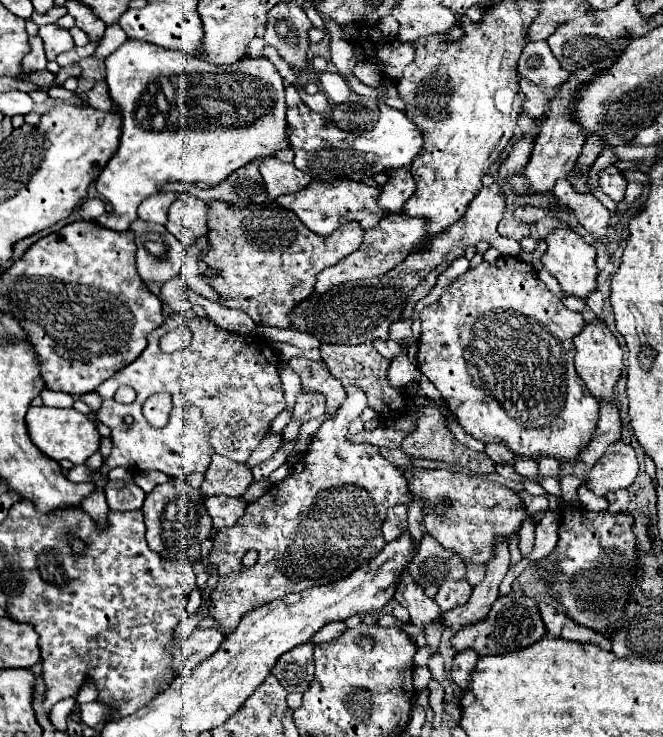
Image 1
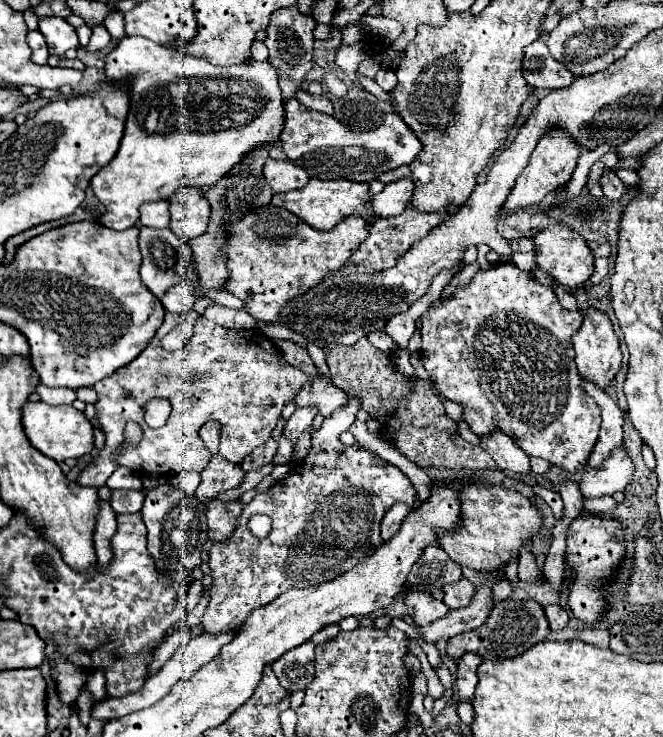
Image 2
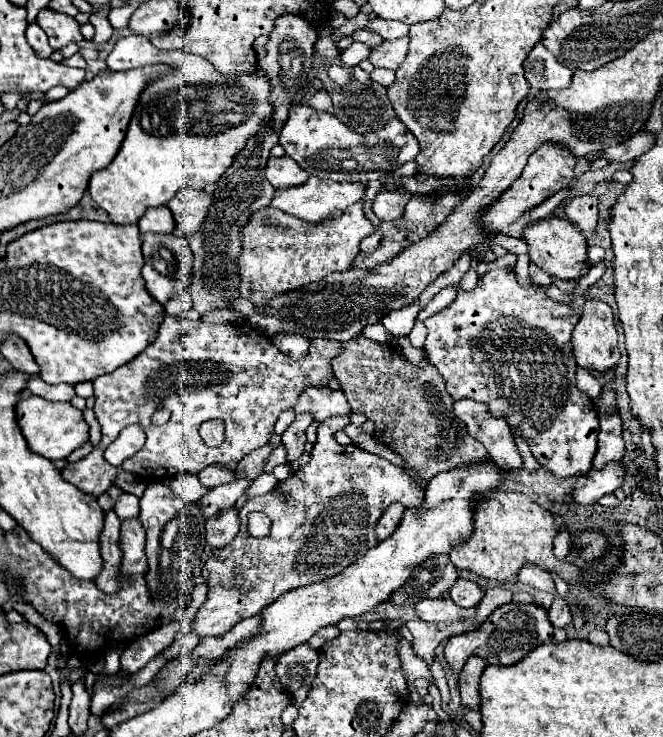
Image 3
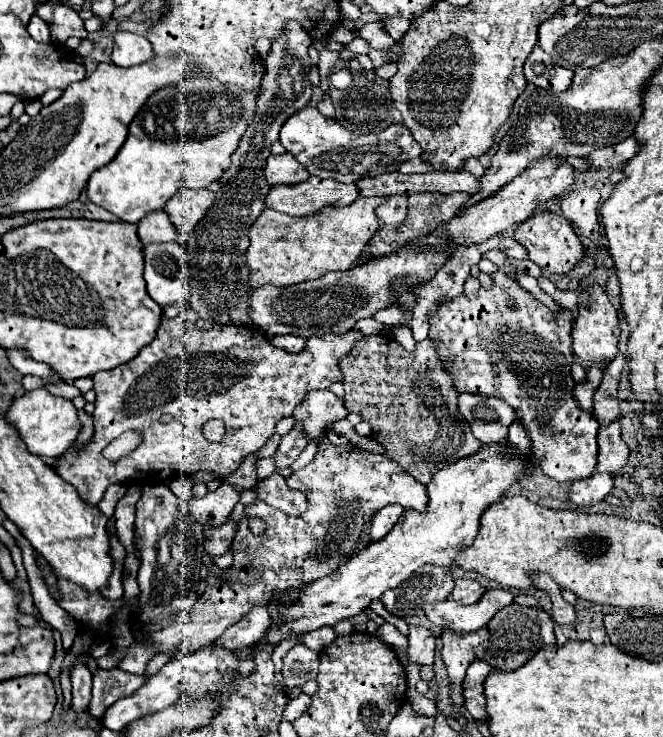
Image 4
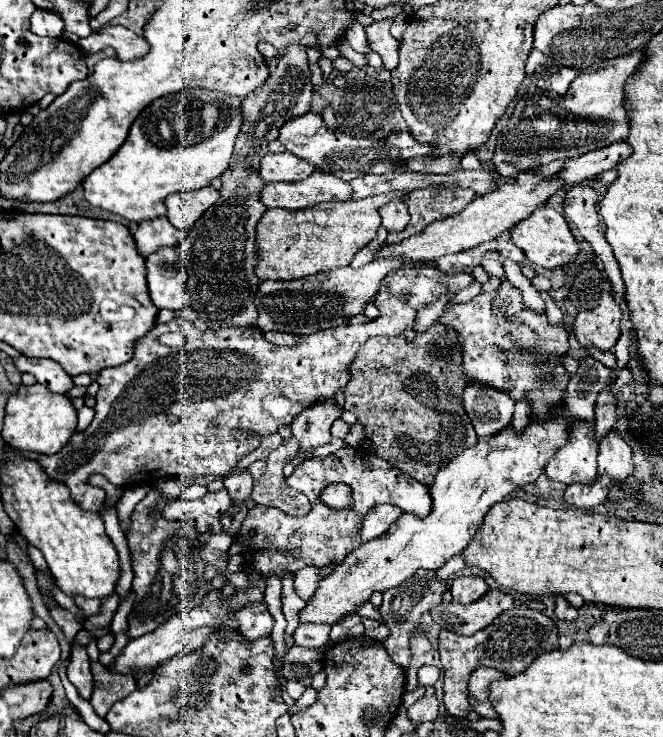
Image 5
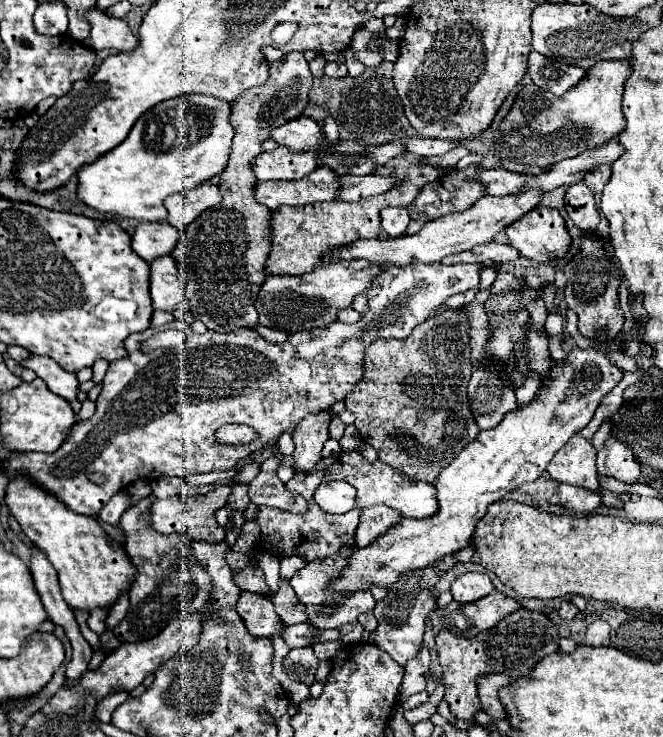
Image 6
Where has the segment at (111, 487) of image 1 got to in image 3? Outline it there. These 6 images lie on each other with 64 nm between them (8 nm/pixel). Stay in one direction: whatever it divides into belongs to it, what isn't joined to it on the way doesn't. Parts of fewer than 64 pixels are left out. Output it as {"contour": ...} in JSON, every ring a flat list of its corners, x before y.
{"contour":[[122,492,114,504,114,512,118,514,120,520,124,518,134,518,138,516,138,510,140,510,140,500,134,496,134,494,128,494,128,492]]}

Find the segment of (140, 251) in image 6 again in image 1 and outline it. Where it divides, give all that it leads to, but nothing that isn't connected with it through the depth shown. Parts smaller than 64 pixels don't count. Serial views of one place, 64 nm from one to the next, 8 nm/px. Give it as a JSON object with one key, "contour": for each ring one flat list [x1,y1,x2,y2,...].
{"contour":[[158,192,156,196,148,196,140,206,138,206,138,216,142,220,150,220,156,224,164,224,168,216,170,204,180,196,178,192]]}

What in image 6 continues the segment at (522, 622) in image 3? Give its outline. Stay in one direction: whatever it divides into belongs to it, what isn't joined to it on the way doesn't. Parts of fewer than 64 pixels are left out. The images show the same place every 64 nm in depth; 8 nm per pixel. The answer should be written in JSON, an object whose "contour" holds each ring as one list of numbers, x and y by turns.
{"contour":[[520,608,508,614,490,630,474,636,462,638,454,636,448,630,440,630,436,636,436,650,440,664,444,668,444,700,450,710,464,720,472,720,476,712,480,712,480,700,476,694,476,678,486,672,502,672,512,680,526,676,540,658,558,652,558,630,542,612]]}

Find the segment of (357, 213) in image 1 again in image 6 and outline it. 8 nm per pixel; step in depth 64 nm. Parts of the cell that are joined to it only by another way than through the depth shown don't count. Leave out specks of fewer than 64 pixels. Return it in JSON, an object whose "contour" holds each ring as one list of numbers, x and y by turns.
{"contour":[[318,166,310,176,300,180,286,180,286,182,260,182,256,186,256,200,270,210,280,206,306,206,324,200,336,200,340,190,338,176,326,168]]}

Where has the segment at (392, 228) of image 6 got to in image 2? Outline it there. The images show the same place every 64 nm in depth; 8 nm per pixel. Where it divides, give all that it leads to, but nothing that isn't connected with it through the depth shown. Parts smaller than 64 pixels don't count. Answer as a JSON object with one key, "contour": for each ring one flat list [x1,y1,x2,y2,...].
{"contour":[[398,178,396,182,386,184,384,190,374,196,372,208,380,218,396,216,404,212,406,206,410,204,412,192,414,192,414,182,410,178]]}

